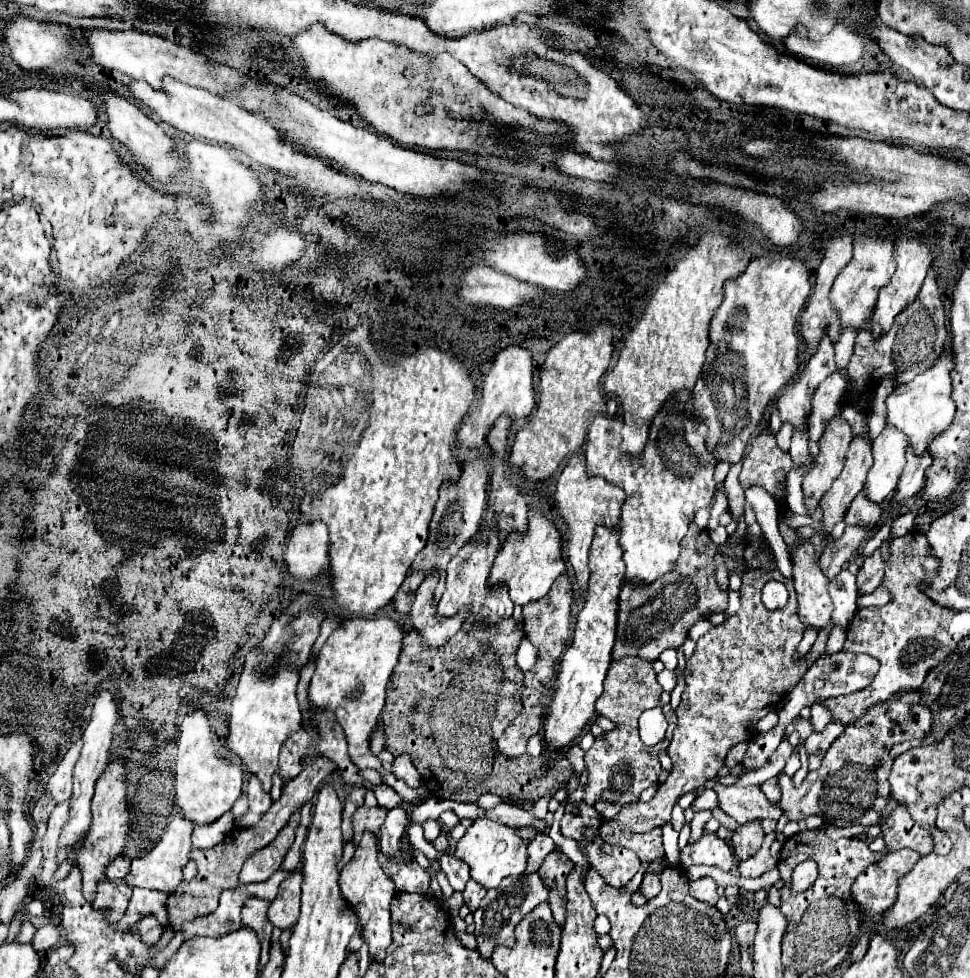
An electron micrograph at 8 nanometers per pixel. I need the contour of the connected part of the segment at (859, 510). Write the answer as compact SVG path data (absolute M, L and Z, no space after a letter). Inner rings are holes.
M861 492L851 502L847 516L845 516L845 524L847 526L865 526L865 528L873 530L877 526L877 522L881 520L881 514L883 514L883 508L871 506L871 502L867 502L863 498L863 492Z

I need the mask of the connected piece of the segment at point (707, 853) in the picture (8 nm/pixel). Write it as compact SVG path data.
M715 834L701 836L701 840L695 842L693 846L685 846L681 850L679 860L685 868L691 864L707 864L707 866L717 866L723 872L729 872L731 866L739 862L731 850L731 844L719 840Z

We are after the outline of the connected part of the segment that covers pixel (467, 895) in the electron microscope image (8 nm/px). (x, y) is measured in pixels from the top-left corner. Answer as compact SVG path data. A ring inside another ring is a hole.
M467 882L467 888L463 890L463 900L469 906L469 912L475 912L479 908L479 902L483 900L485 890L481 886L475 886L475 882Z

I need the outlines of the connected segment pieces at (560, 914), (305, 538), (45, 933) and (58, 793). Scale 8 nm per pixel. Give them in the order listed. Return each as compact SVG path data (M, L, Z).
M551 852L545 862L539 868L539 876L543 878L543 884L549 888L549 906L553 912L553 918L557 926L565 926L565 902L567 902L567 892L565 892L565 880L569 872L573 870L573 862L565 854L555 854Z
M323 522L297 524L285 548L289 576L301 582L323 576L329 550L327 542L327 526L323 526Z
M45 924L43 928L39 928L31 940L33 950L41 952L41 950L49 950L55 944L59 944L59 928L53 924Z
M81 742L73 744L69 748L65 758L59 762L57 772L47 782L47 794L55 804L63 802L63 800L67 800L71 796L71 770L73 770L77 758L79 758L79 746L81 746Z

